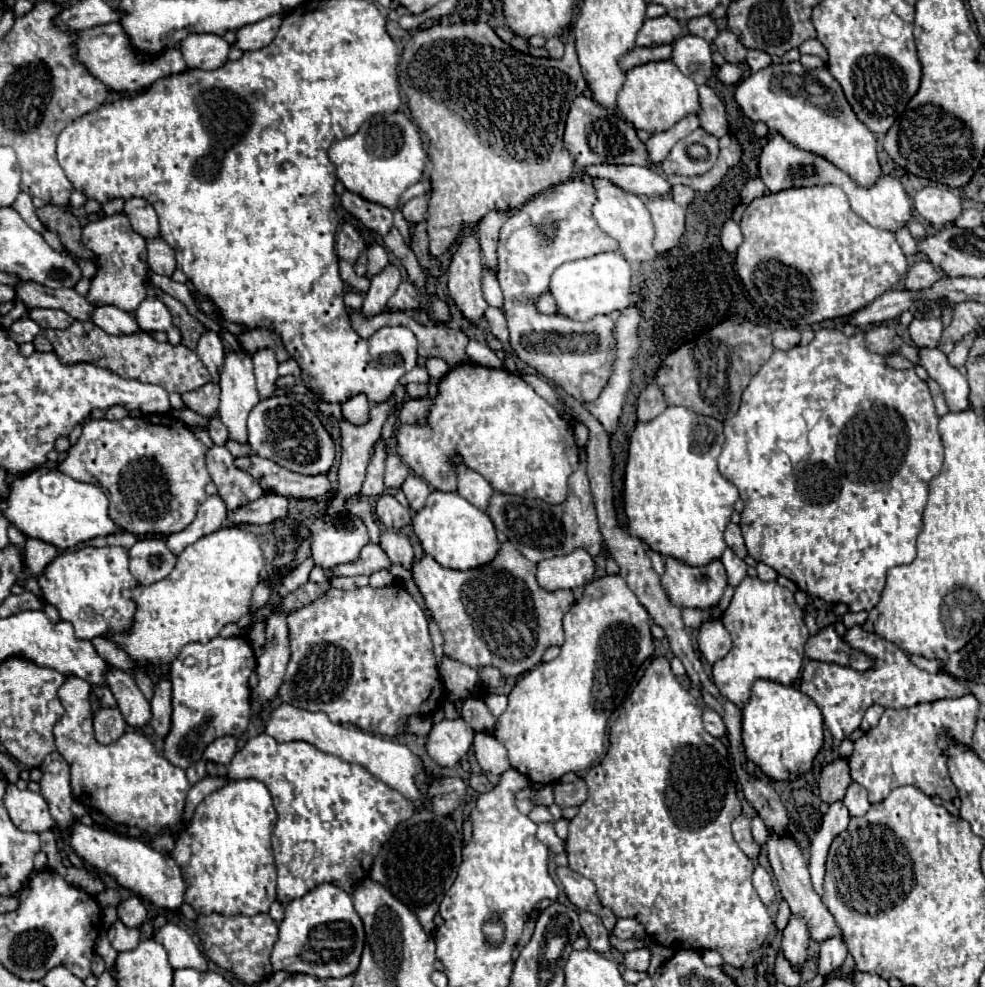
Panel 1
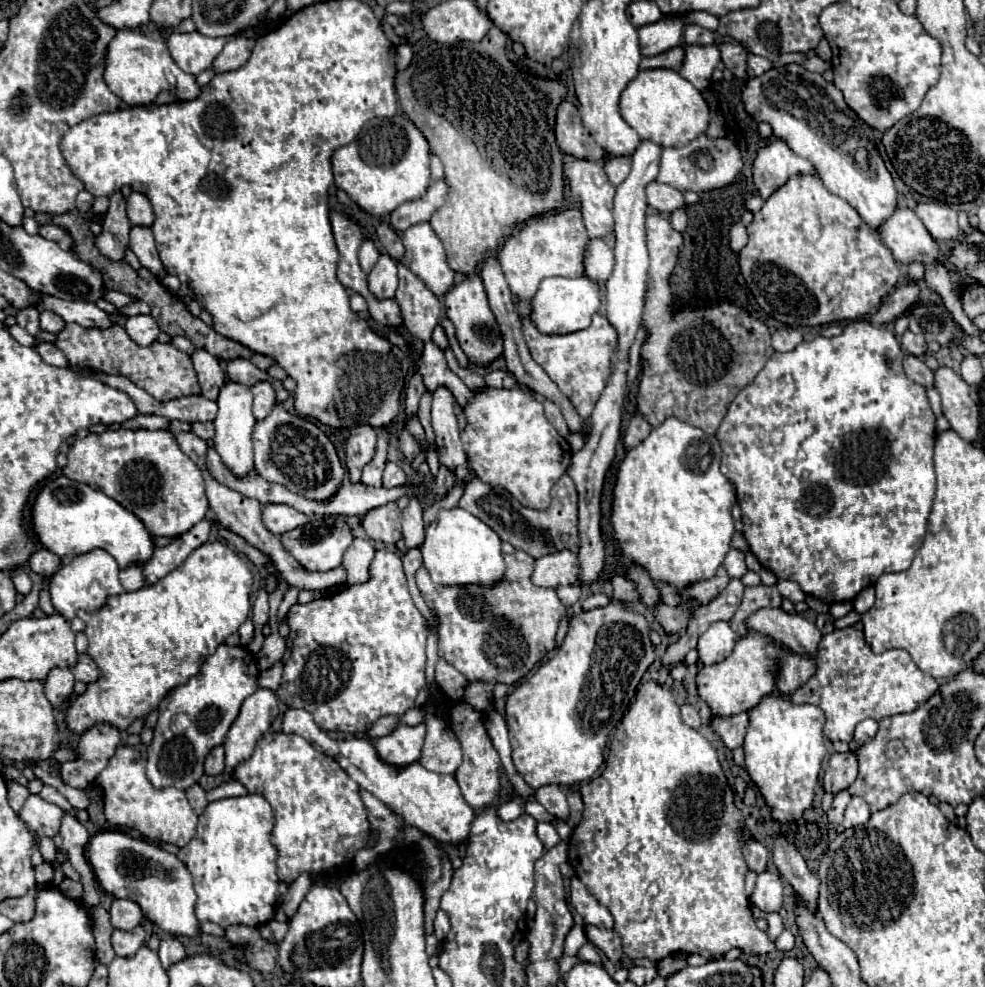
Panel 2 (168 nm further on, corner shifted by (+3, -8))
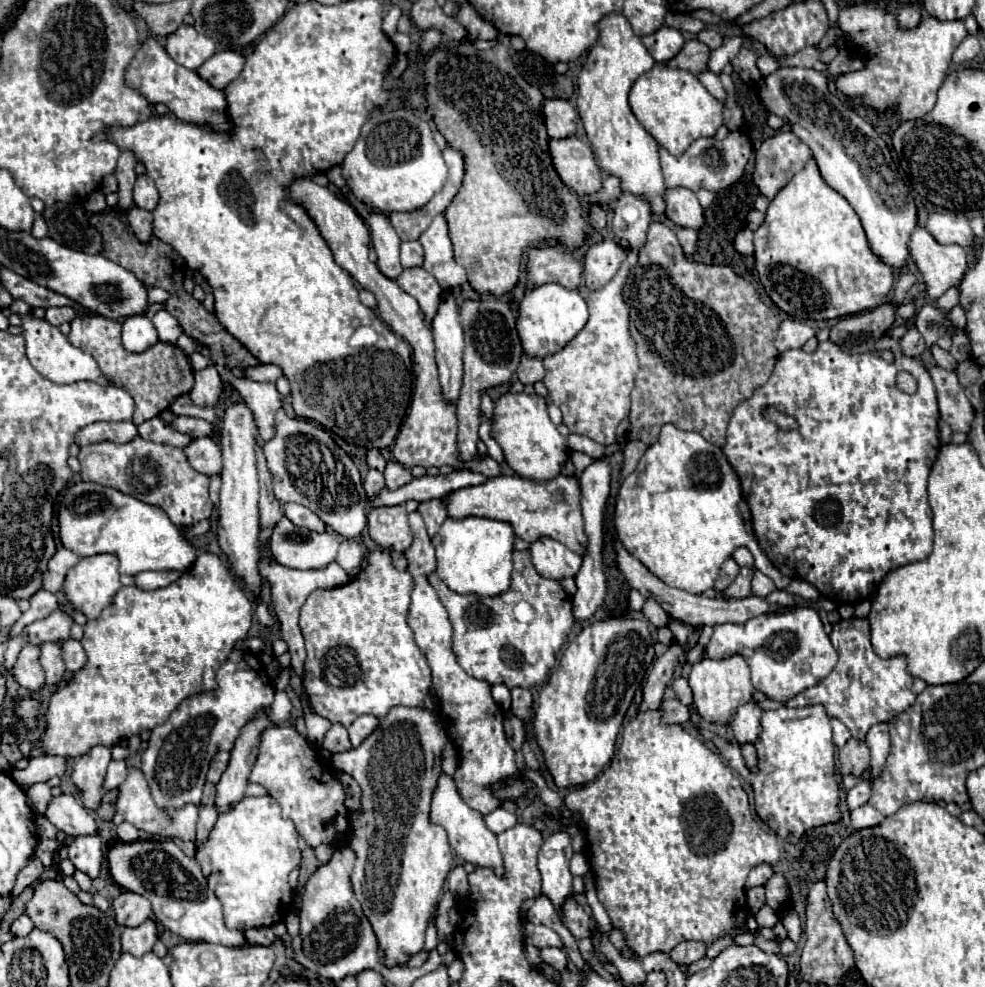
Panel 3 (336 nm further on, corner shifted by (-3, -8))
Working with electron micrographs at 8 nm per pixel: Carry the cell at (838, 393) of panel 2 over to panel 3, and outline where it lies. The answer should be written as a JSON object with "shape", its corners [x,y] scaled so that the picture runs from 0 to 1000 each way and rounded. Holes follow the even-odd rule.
{"shape":[[[895,340],[889,347],[889,357],[877,357],[877,359],[859,359],[855,357],[849,349],[832,347],[830,355],[824,359],[818,359],[814,353],[808,355],[798,355],[790,361],[788,373],[780,387],[765,397],[763,403],[755,405],[743,419],[741,430],[739,430],[739,440],[737,440],[737,452],[735,460],[743,474],[747,476],[751,490],[753,490],[753,503],[759,509],[763,517],[763,531],[765,531],[765,541],[772,549],[772,555],[778,559],[782,569],[800,586],[812,586],[830,596],[830,600],[839,606],[843,606],[849,612],[869,612],[871,608],[883,606],[889,596],[893,594],[895,586],[914,573],[920,573],[924,569],[932,569],[942,565],[946,559],[946,517],[942,511],[942,501],[940,501],[940,490],[942,490],[942,480],[944,474],[952,462],[952,407],[950,407],[950,395],[948,387],[940,375],[940,371],[932,363],[922,363],[914,357],[912,344],[906,344],[904,340]],[[893,355],[904,355],[908,359],[908,367],[899,367],[893,363],[889,357]],[[914,375],[924,377],[932,385],[932,395],[928,399],[918,399],[910,393],[910,379]],[[776,411],[786,411],[790,417],[796,417],[800,421],[806,421],[812,430],[810,436],[794,438],[786,430],[782,430],[774,421]]]}

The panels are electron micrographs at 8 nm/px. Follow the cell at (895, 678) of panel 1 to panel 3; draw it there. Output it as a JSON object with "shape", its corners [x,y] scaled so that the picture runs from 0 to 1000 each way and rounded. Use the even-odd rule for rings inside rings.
{"shape":[[[861,626],[847,632],[843,644],[847,657],[851,659],[851,673],[839,689],[816,699],[814,703],[800,709],[800,715],[824,715],[835,713],[843,727],[855,729],[867,748],[877,750],[887,734],[902,732],[910,723],[918,721],[930,711],[930,705],[940,697],[940,691],[928,687],[920,681],[920,669],[916,665],[906,669],[895,669],[887,663],[883,652],[883,630],[881,626]]]}

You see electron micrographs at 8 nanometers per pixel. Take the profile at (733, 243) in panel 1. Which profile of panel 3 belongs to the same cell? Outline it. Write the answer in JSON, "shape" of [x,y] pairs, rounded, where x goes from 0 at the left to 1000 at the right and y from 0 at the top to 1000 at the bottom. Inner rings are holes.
{"shape":[[[759,231],[751,233],[749,239],[747,239],[747,243],[745,243],[745,249],[747,249],[747,253],[749,253],[751,257],[755,257],[755,259],[763,259],[763,257],[765,257],[763,233],[759,233]]]}

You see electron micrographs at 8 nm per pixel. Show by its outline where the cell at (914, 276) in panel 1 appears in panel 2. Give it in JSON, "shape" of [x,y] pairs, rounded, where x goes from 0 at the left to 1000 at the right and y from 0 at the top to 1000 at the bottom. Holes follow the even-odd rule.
{"shape":[[[922,286],[922,288],[916,288],[912,290],[897,306],[895,310],[891,312],[891,316],[887,318],[885,322],[885,328],[902,328],[906,324],[910,324],[912,320],[916,320],[922,310],[932,304],[932,298],[934,298],[934,292],[930,286]]]}

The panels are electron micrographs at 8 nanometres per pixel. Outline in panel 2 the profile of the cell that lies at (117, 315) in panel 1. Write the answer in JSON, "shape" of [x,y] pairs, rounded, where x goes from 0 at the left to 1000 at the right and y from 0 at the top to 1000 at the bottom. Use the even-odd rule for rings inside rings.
{"shape":[[[41,298],[39,314],[53,314],[59,320],[63,320],[65,326],[77,326],[85,332],[112,332],[112,330],[116,330],[114,322],[106,314],[102,314],[97,308],[91,308],[91,306],[71,306],[71,304],[61,304],[55,300]]]}

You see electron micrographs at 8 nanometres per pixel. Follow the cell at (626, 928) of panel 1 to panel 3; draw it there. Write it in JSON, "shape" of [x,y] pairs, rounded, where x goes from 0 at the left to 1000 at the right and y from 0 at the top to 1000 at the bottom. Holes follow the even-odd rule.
{"shape":[[[581,906],[573,912],[571,932],[575,934],[575,940],[577,940],[585,950],[595,950],[595,948],[601,946],[601,942],[605,942],[605,934],[591,922],[591,918],[585,916],[585,912],[583,912]]]}

